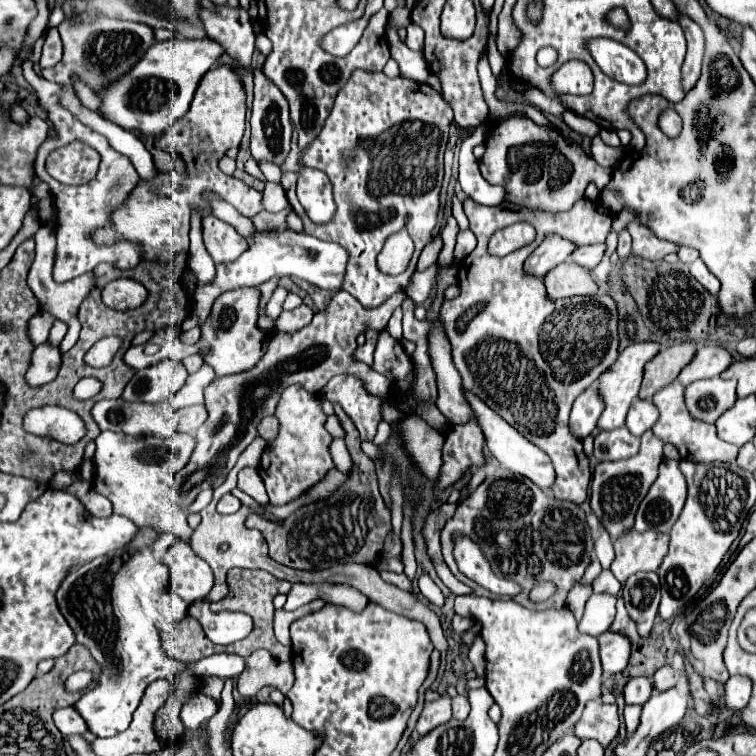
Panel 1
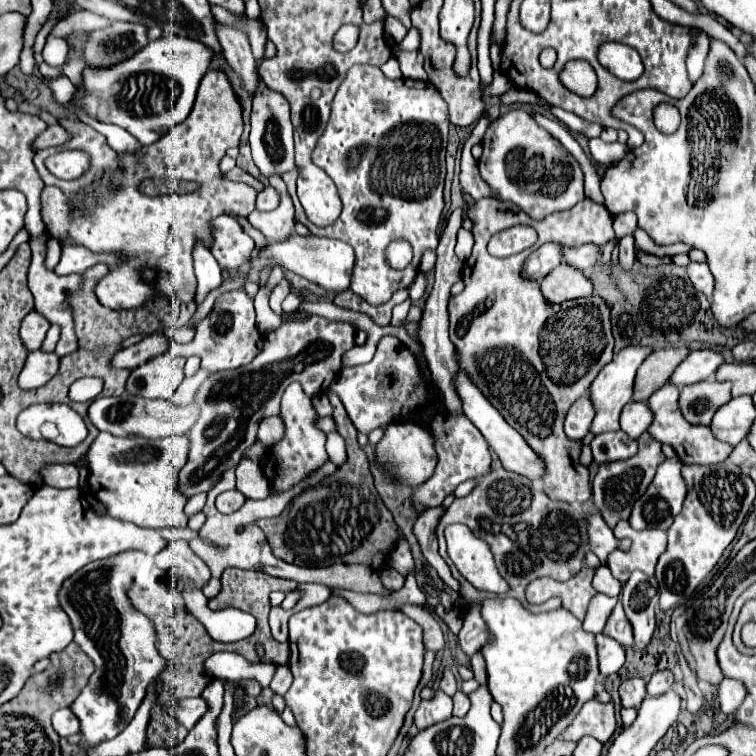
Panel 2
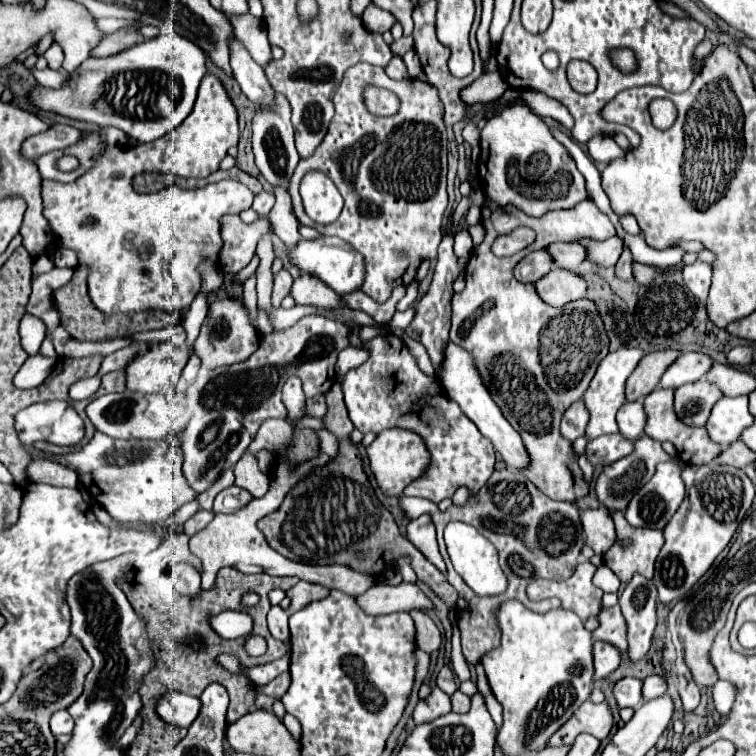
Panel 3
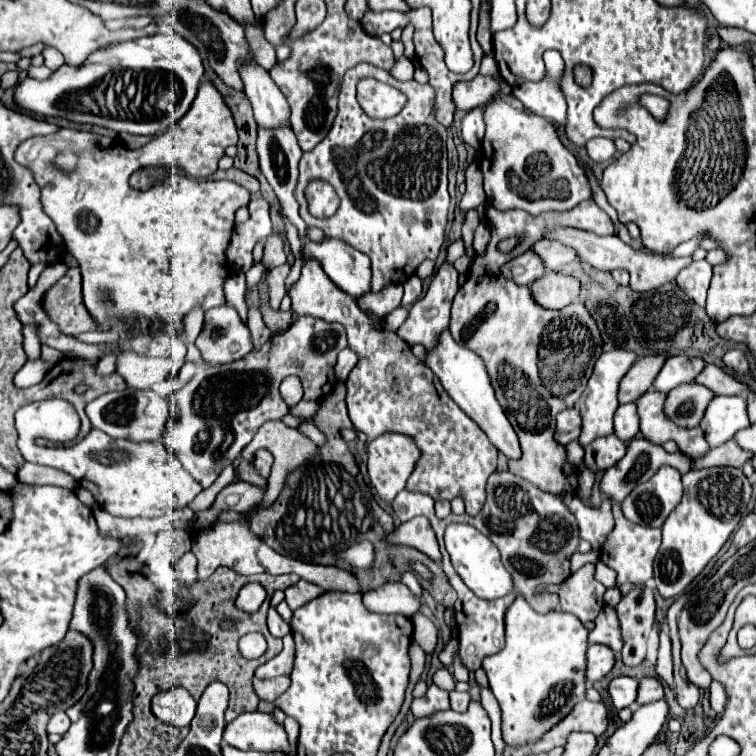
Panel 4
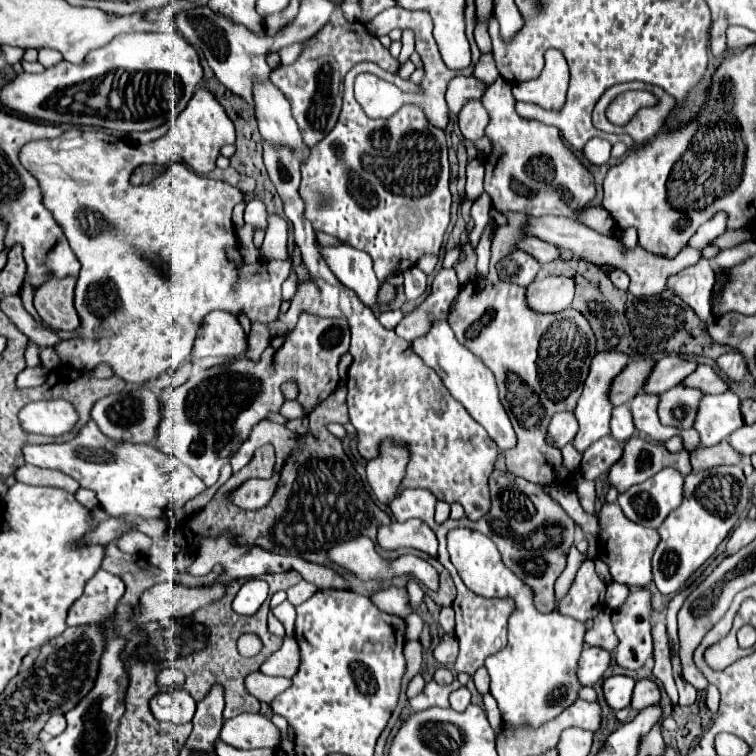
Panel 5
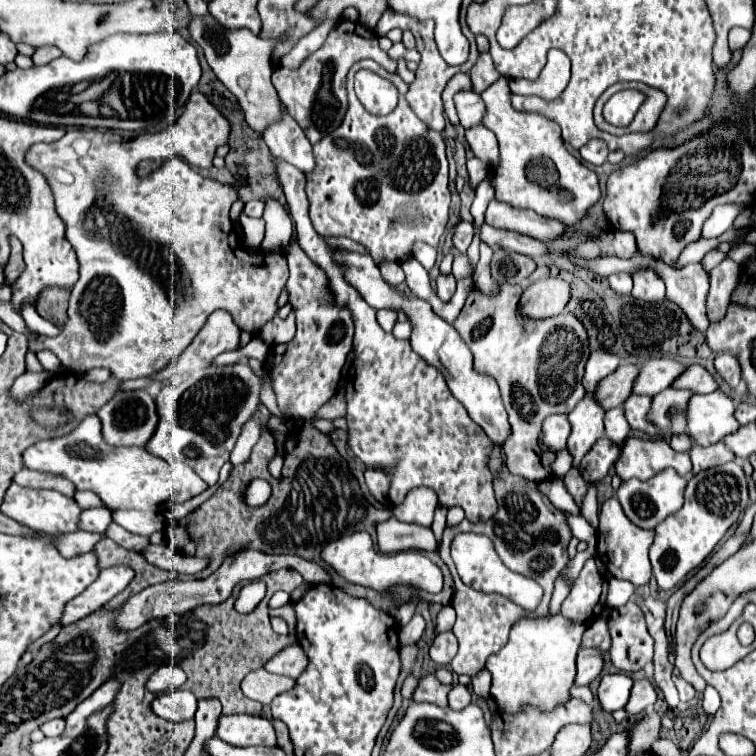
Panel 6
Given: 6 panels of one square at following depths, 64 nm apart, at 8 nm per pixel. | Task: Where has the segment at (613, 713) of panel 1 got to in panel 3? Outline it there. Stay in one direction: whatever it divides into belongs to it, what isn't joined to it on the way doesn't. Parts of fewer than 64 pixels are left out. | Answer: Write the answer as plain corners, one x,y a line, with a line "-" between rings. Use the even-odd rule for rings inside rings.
584,702
574,716
568,720
568,724
564,724
552,738
548,744
552,746
562,746
562,744
572,744
576,740
578,734
588,732
592,736
596,736
598,740
604,740
610,730
614,726
614,718
612,718
612,710
606,702
602,704
594,704
594,702

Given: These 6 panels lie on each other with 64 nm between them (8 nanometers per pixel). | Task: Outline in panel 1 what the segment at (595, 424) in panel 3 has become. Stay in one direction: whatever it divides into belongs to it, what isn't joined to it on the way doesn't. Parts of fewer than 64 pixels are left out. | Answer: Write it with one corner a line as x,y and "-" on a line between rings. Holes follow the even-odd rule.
636,342
636,344
628,346
626,350
622,350
616,364
612,364
612,368
608,368
608,372
604,372
604,376
598,378
598,382
600,382
598,388
606,402
606,408
604,408
604,412
600,416
600,424
598,424
602,430
614,430
614,428
624,426
628,408
638,398
642,376
644,376
644,366
658,354
658,350
660,350
658,342

